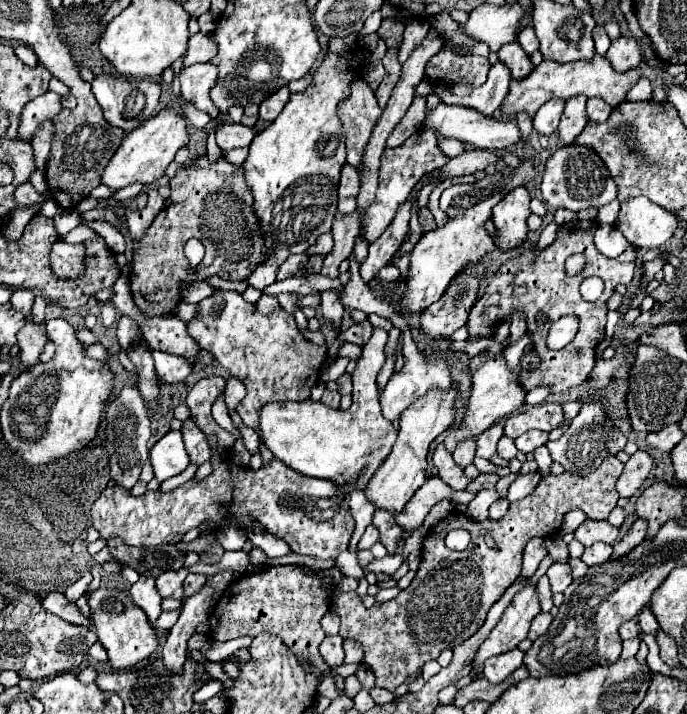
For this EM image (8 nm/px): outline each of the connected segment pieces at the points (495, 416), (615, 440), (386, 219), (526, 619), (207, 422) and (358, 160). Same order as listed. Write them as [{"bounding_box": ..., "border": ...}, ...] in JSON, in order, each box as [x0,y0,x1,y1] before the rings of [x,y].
[{"bounding_box":[445,350,541,452],"border":[[[527,350],[523,354],[523,358],[519,360],[519,366],[515,370],[507,368],[507,360],[503,356],[491,356],[487,358],[487,362],[473,374],[473,392],[471,392],[471,398],[469,398],[469,404],[467,404],[467,416],[461,424],[459,430],[453,430],[447,438],[445,438],[445,448],[449,452],[455,450],[455,446],[465,440],[465,436],[479,436],[481,432],[485,432],[493,422],[505,418],[507,414],[519,410],[523,404],[525,404],[525,396],[527,396],[527,390],[523,388],[521,384],[521,374],[523,372],[531,372],[539,366],[541,358],[535,350]]]},{"bounding_box":[547,404,627,476],"border":[[[583,404],[579,416],[571,420],[571,426],[567,428],[567,432],[555,442],[547,442],[547,448],[551,452],[551,458],[559,462],[567,472],[587,476],[601,466],[605,456],[621,452],[625,444],[627,444],[627,438],[605,418],[605,410],[601,408],[601,404]]]},{"bounding_box":[361,130,447,244],"border":[[[431,130],[415,132],[403,146],[383,150],[381,168],[379,168],[379,188],[375,194],[375,202],[367,208],[367,214],[363,216],[363,224],[361,224],[363,238],[367,240],[367,244],[377,240],[385,232],[385,228],[391,224],[399,204],[403,204],[403,200],[407,200],[409,192],[419,182],[419,178],[425,176],[427,172],[433,172],[435,168],[439,168],[439,164],[445,164],[445,160],[447,160],[447,156],[441,152],[437,138]]]},{"bounding_box":[473,584,541,672],"border":[[[529,584],[519,592],[519,596],[515,596],[515,600],[503,612],[499,624],[491,630],[489,638],[481,644],[481,648],[473,660],[473,666],[481,672],[483,660],[487,660],[493,654],[513,650],[521,640],[527,638],[529,624],[539,612],[541,612],[541,608],[539,608],[537,584]]]},{"bounding_box":[187,376,233,452],"border":[[[221,376],[201,378],[199,384],[195,384],[193,390],[189,392],[187,404],[191,408],[191,418],[199,426],[199,430],[203,430],[207,436],[215,434],[219,438],[219,444],[223,444],[225,452],[229,452],[233,446],[233,436],[227,430],[219,428],[211,416],[211,404],[223,390],[225,390],[225,380]]]},{"bounding_box":[339,80,383,168],"border":[[[365,80],[353,82],[351,96],[339,104],[339,118],[347,138],[347,162],[353,168],[361,168],[365,146],[381,112],[383,110],[379,108],[375,94]]]}]

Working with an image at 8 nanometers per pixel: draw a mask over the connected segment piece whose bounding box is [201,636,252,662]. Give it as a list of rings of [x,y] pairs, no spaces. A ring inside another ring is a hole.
[[[248,636],[239,637],[227,642],[211,640],[201,649],[201,653],[208,661],[223,661],[240,648],[249,648],[251,643],[252,638]]]

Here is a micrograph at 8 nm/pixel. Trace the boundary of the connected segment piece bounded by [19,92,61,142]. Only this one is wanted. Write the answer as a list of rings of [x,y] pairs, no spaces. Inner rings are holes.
[[[45,92],[43,96],[31,100],[21,114],[21,126],[19,126],[19,136],[23,140],[31,140],[33,132],[37,130],[37,126],[45,120],[45,118],[55,118],[61,112],[61,104],[59,104],[61,96],[59,94],[51,94]]]

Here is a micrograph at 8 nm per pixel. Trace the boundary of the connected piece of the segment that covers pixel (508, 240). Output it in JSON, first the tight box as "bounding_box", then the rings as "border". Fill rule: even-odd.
{"bounding_box":[493,188,531,252],"border":[[[527,188],[511,190],[495,208],[493,208],[493,224],[495,224],[495,246],[503,252],[523,246],[527,240],[527,218],[531,196]]]}

